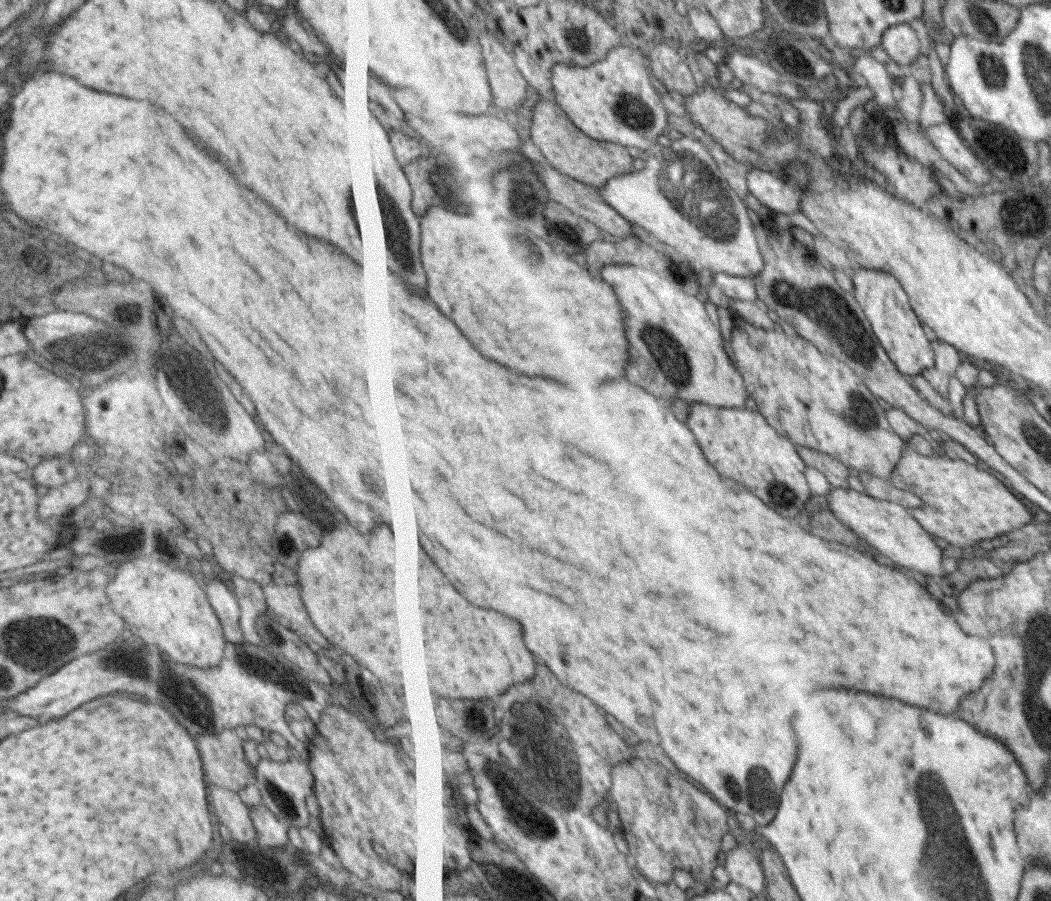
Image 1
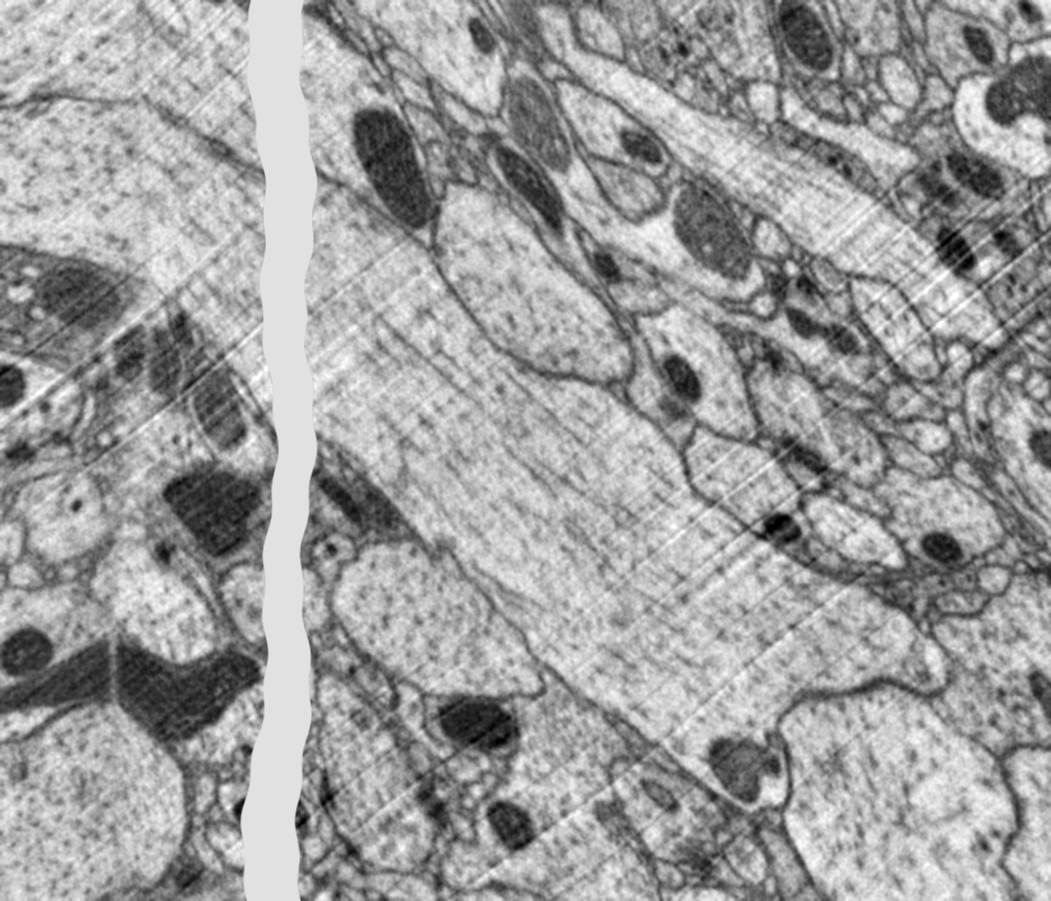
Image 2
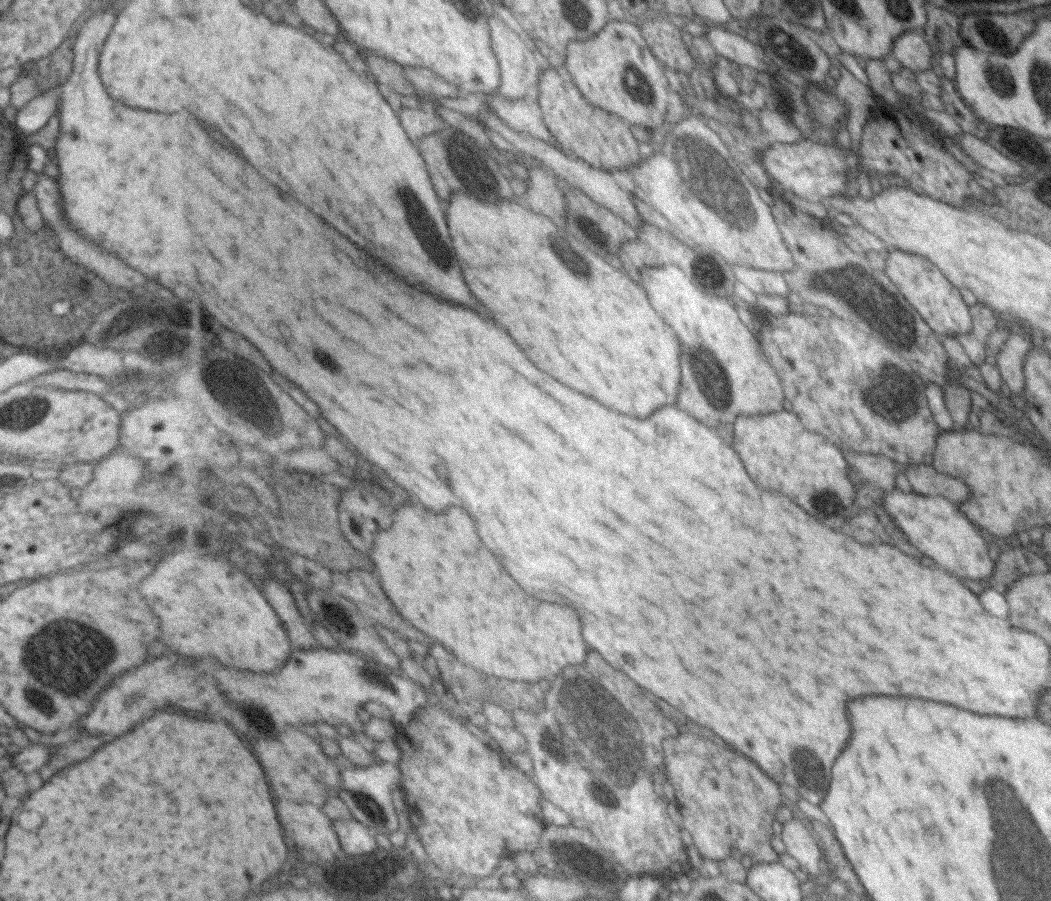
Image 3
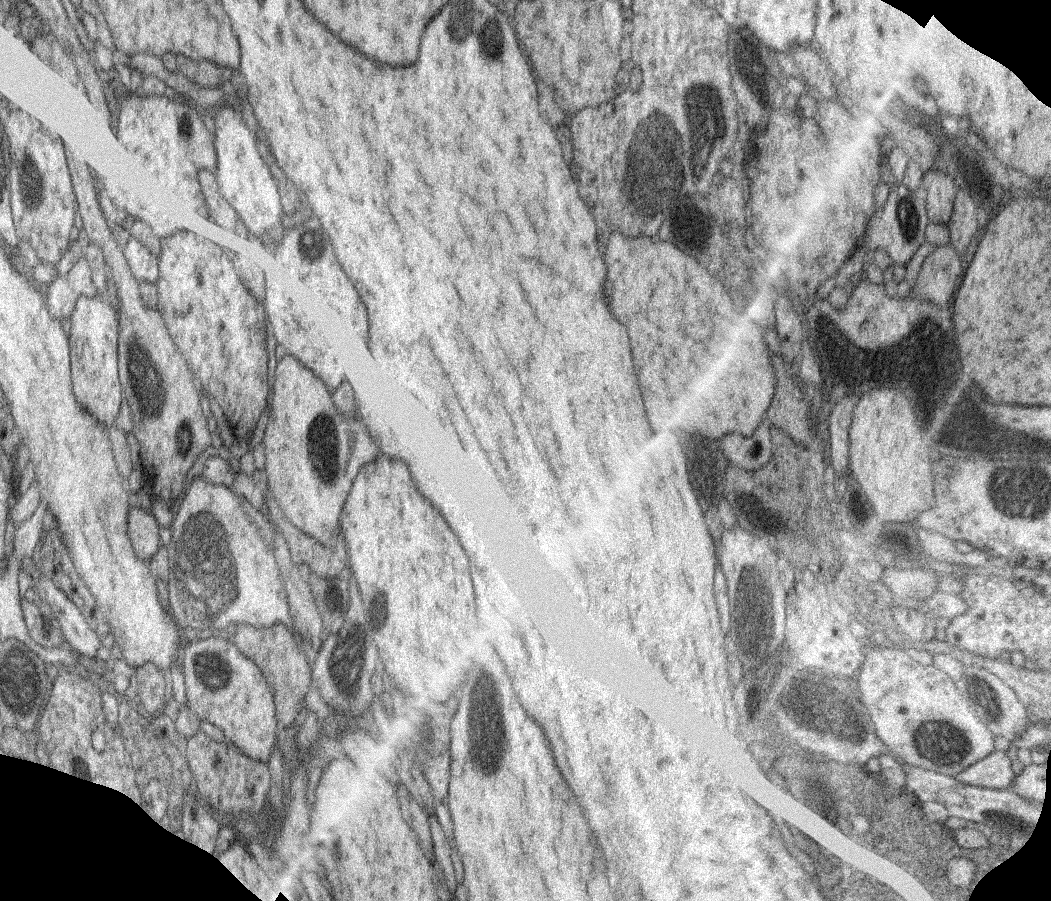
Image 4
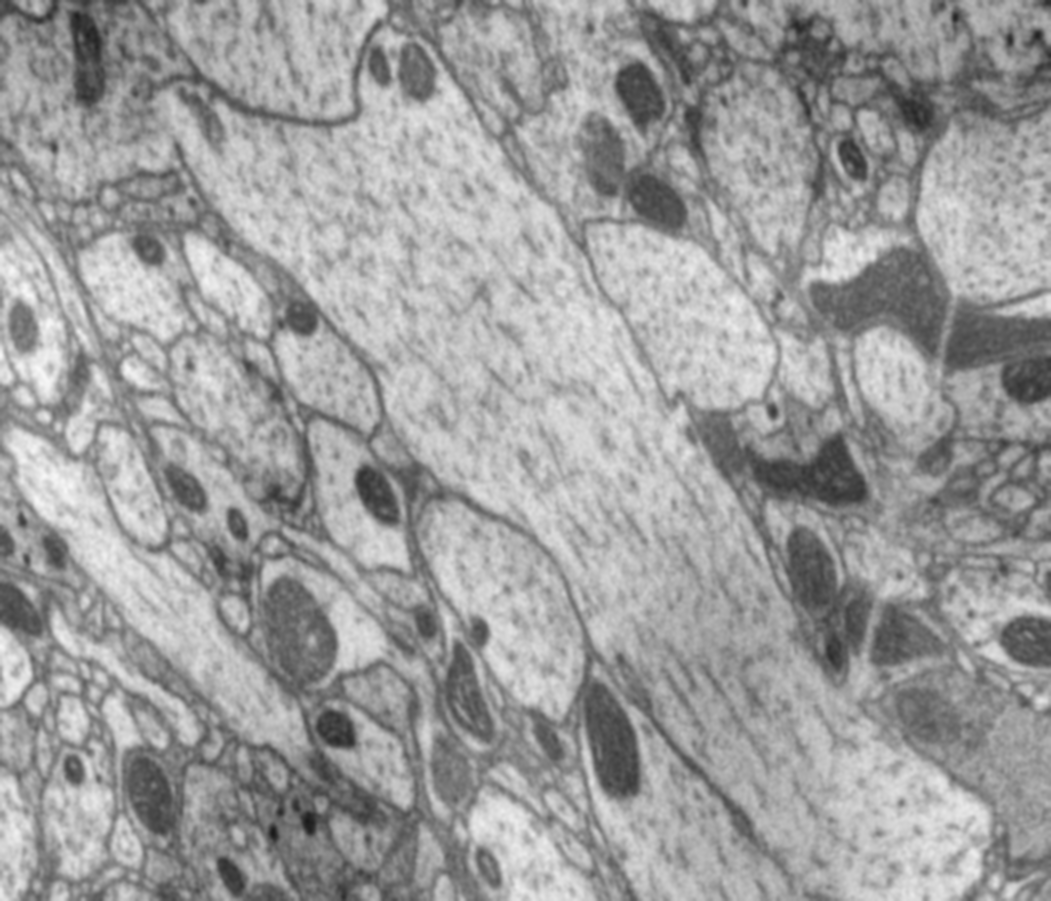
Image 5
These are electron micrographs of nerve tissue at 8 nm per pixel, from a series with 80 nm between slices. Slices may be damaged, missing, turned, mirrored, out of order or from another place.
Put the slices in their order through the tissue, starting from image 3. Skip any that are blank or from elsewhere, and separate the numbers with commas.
3, 1, 4, 5, 2

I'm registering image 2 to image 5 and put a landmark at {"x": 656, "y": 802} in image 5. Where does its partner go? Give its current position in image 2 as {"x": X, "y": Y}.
{"x": 341, "y": 133}

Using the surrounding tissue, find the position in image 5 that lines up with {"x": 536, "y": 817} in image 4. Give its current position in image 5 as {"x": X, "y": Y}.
{"x": 681, "y": 806}

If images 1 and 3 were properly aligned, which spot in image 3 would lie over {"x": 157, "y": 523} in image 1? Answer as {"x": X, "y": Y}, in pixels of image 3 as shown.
{"x": 202, "y": 522}

